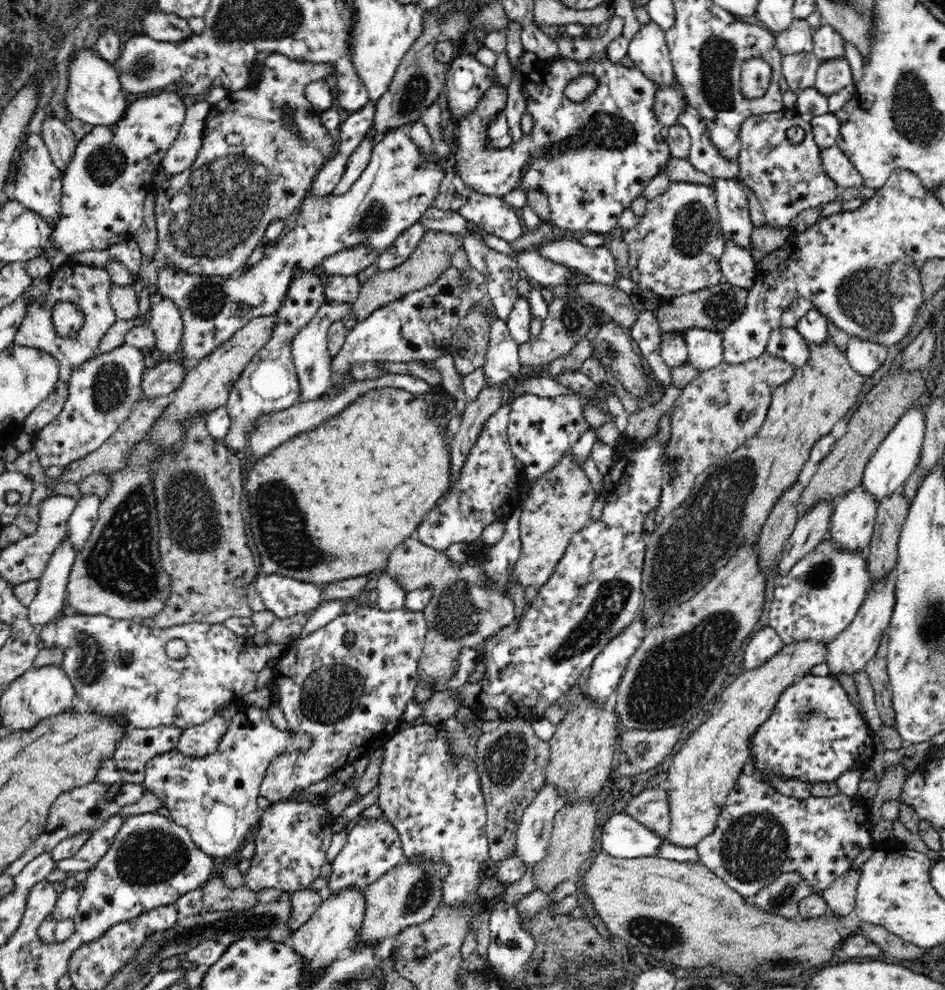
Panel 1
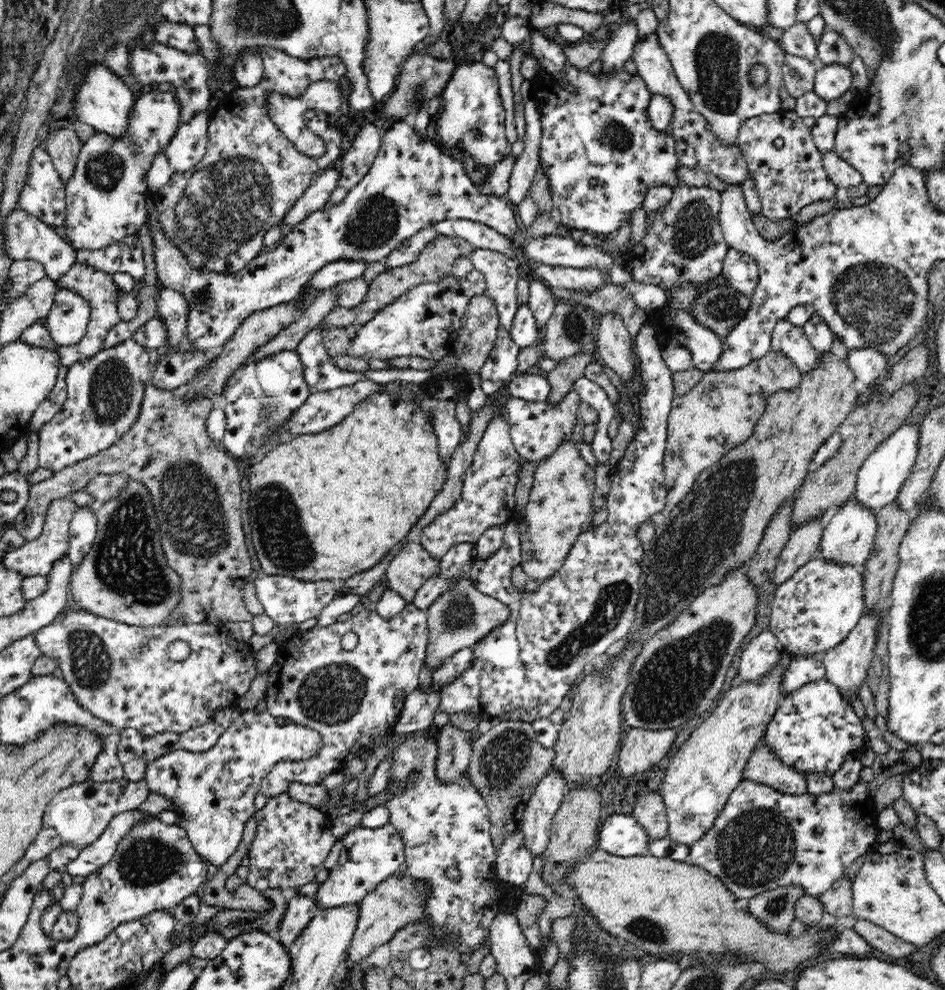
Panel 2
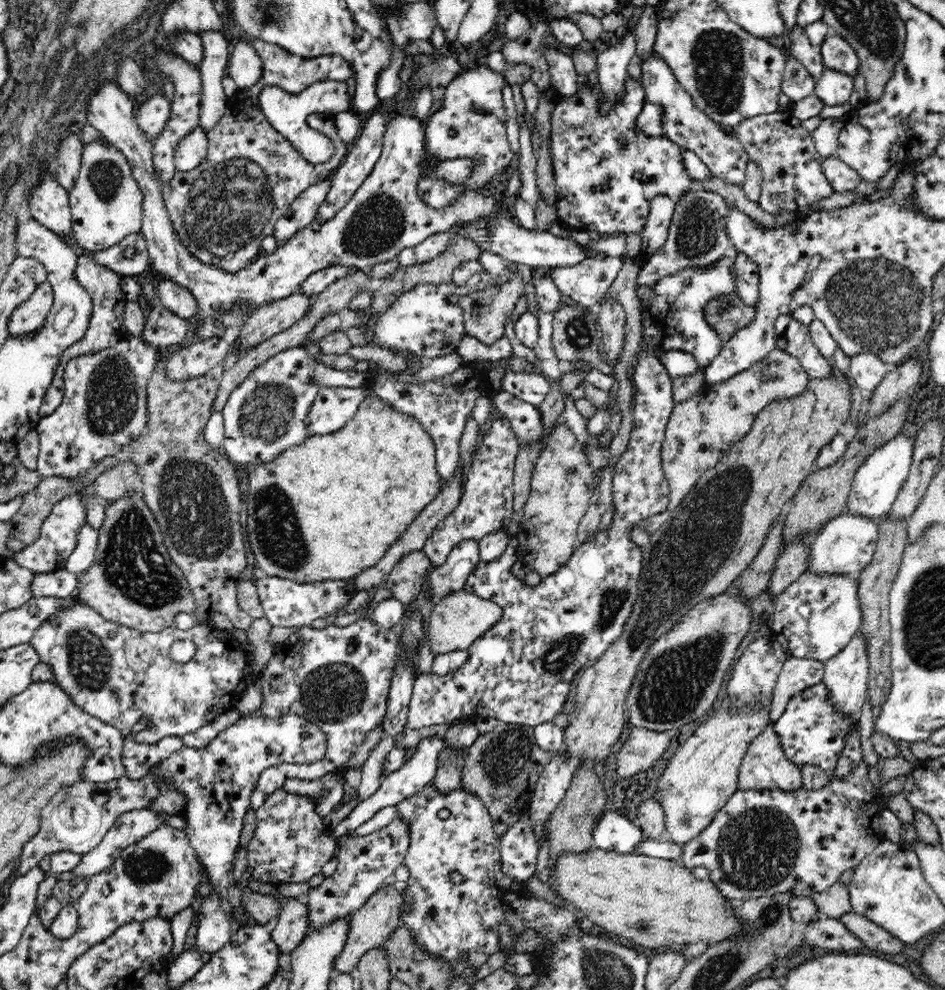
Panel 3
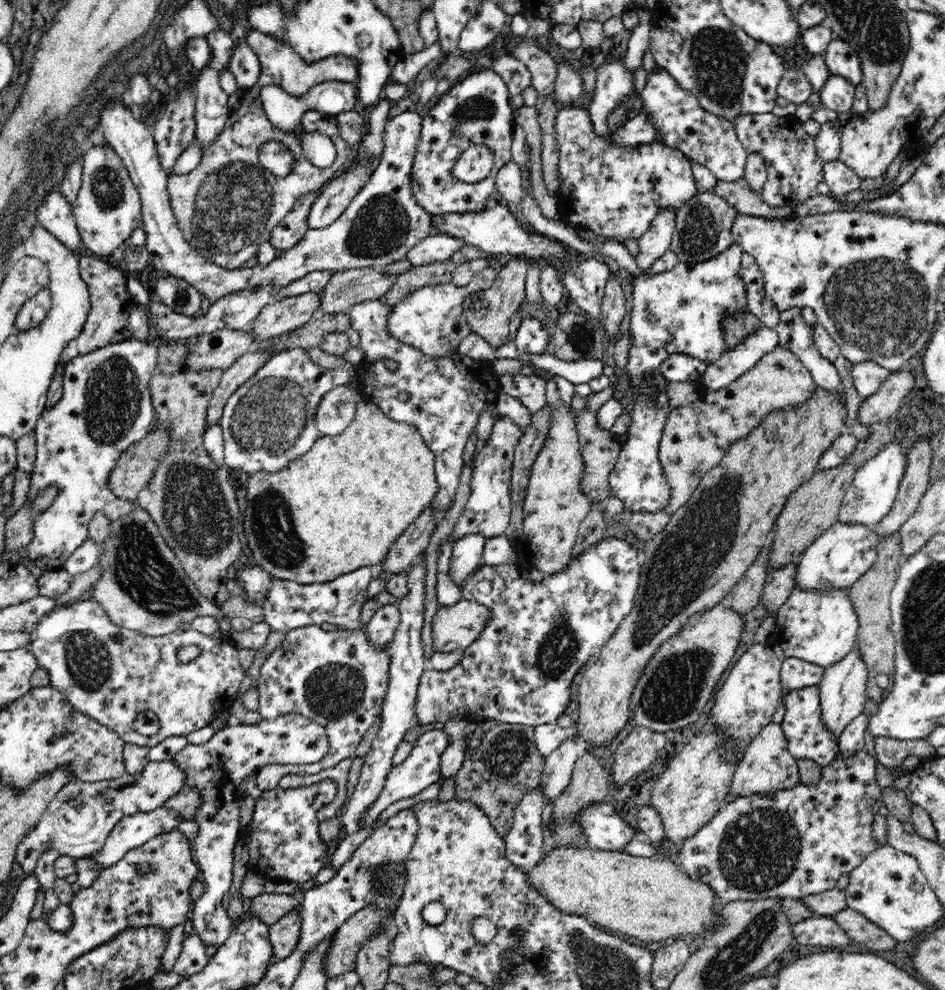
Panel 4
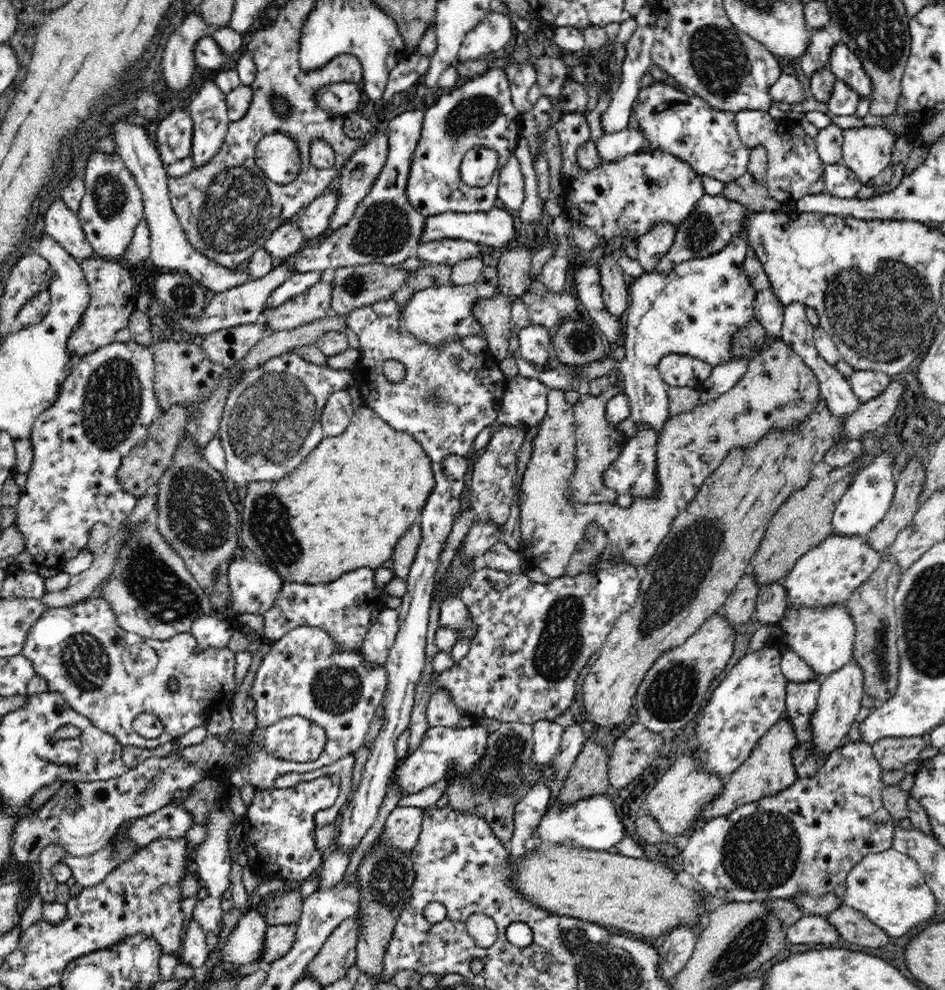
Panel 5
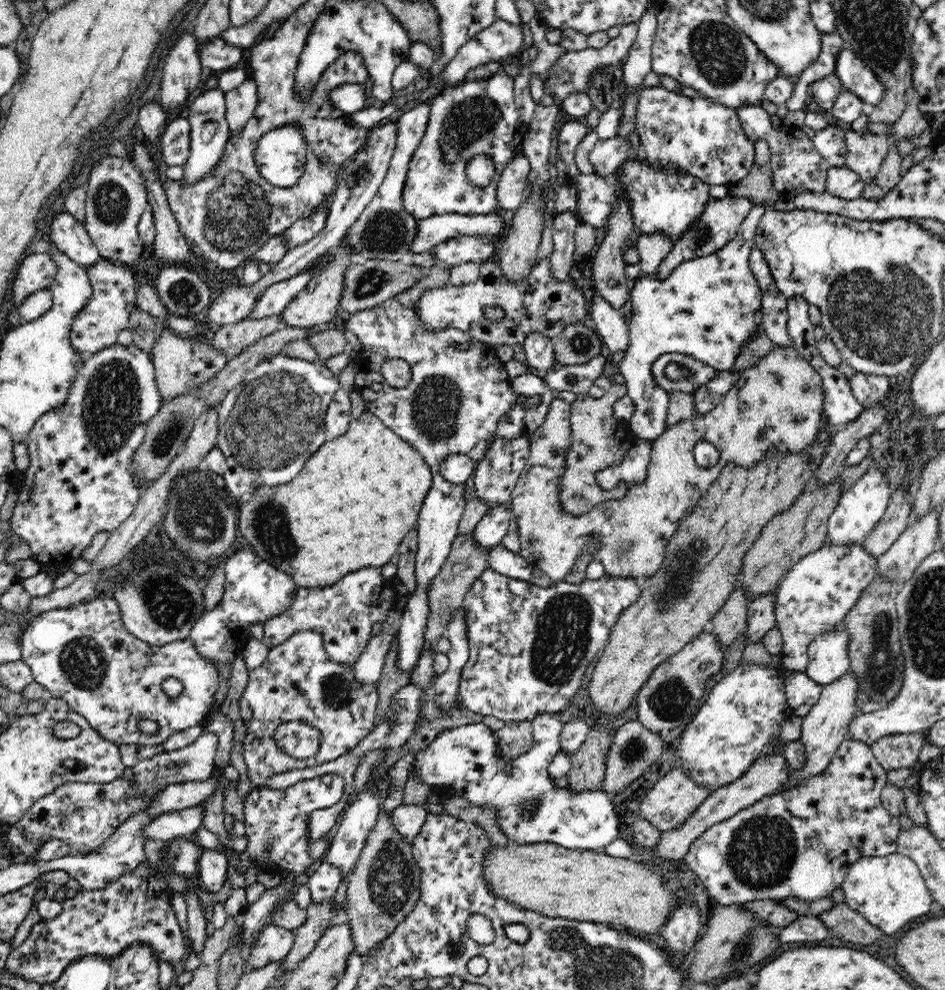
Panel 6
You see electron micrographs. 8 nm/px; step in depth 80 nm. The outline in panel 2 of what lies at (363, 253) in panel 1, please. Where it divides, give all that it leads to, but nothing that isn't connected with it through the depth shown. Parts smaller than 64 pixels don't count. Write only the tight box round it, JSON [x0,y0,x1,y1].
[307,260,367,290]

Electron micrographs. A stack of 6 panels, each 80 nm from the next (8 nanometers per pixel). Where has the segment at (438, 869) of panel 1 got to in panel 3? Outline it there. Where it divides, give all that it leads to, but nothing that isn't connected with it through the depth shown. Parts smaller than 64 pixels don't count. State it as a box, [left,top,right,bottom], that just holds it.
[334,885,404,973]

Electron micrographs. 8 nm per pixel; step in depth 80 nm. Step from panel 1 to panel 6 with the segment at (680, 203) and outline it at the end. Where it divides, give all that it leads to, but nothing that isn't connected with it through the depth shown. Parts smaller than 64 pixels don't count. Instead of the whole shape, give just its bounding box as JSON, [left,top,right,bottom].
[652,194,754,280]

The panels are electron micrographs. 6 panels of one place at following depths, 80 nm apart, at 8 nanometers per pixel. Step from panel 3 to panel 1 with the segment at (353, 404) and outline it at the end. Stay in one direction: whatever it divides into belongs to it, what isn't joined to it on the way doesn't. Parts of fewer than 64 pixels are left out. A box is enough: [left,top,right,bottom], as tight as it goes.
[249,374,433,459]

